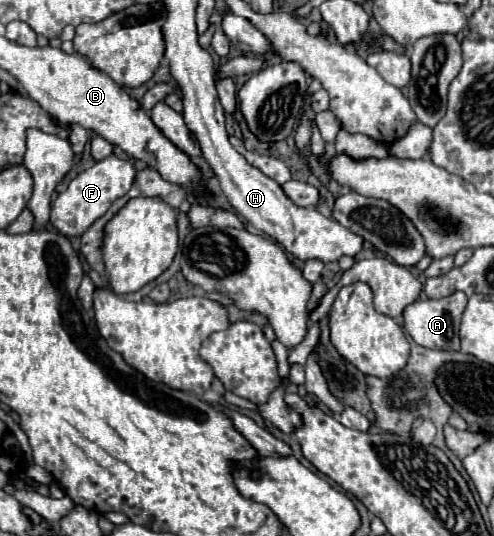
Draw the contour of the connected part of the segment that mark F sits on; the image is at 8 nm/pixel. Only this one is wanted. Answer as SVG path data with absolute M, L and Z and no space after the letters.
M111 154L109 158L95 162L91 168L83 170L77 178L71 180L65 192L61 192L51 208L51 224L67 236L81 236L97 218L101 218L109 206L125 196L135 180L135 166L127 158L119 158Z

